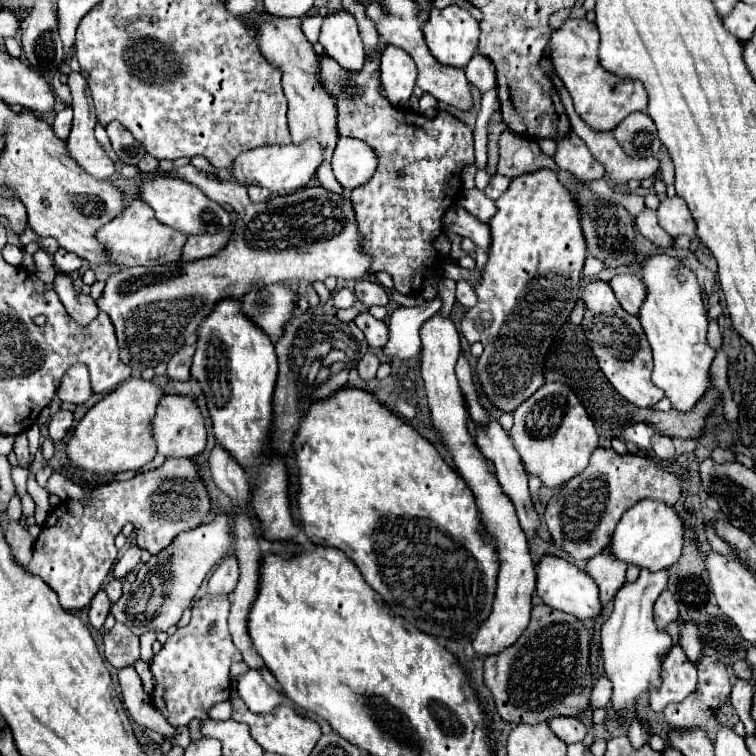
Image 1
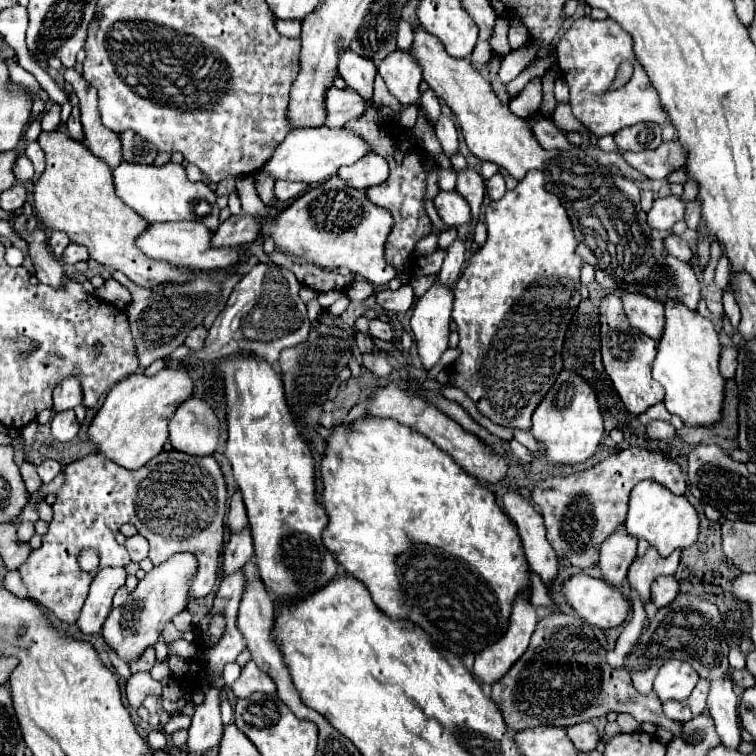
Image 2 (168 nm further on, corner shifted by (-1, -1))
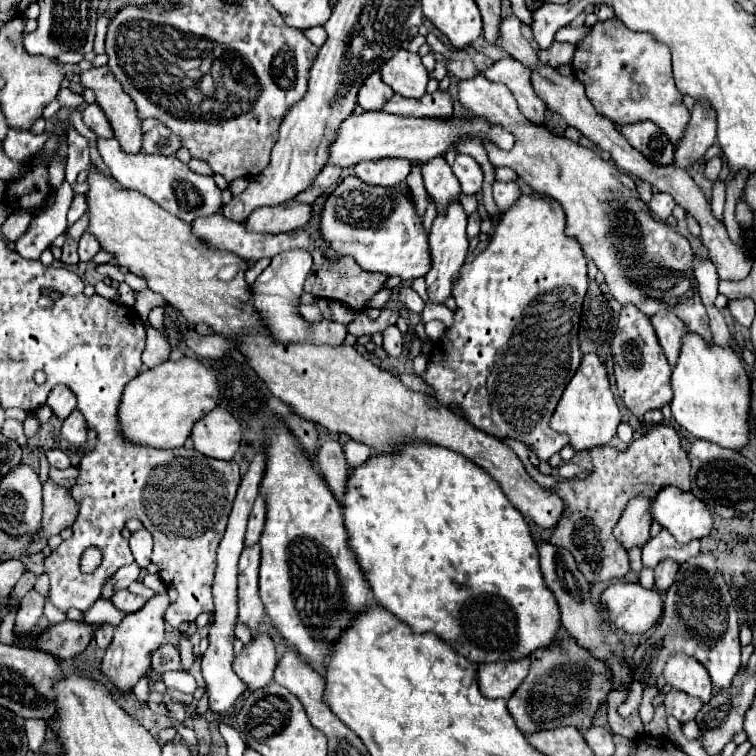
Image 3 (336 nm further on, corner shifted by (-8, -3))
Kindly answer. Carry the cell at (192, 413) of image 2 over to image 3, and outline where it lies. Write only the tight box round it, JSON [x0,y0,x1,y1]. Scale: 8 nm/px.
[192,408,242,460]

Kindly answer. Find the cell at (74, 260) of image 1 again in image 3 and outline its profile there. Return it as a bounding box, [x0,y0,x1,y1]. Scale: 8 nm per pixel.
[78,230,100,262]

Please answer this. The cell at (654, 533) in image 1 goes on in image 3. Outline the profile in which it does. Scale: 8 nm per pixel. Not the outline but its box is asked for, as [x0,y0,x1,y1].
[652,486,714,544]

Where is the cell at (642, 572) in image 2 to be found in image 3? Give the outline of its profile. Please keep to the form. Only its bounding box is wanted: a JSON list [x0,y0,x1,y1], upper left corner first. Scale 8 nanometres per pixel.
[642,528,700,568]

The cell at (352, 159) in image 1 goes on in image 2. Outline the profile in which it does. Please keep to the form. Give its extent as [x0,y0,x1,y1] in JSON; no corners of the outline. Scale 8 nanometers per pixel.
[337,152,389,190]

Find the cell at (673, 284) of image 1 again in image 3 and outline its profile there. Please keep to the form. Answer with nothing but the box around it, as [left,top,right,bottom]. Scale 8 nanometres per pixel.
[672,332,750,452]

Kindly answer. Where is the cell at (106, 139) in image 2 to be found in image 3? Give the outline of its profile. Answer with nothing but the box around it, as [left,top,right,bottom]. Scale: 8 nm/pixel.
[80,66,142,152]

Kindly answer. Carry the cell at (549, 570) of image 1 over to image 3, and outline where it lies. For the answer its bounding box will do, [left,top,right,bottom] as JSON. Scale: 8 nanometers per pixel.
[602,582,662,634]

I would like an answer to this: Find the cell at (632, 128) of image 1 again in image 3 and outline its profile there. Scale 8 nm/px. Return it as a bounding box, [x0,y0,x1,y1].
[620,120,674,166]

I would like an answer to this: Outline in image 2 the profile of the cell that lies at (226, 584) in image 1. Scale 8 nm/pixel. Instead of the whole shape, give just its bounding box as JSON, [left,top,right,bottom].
[223,530,253,576]

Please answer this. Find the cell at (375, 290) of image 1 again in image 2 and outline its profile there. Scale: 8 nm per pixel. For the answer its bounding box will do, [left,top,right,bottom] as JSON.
[375,284,415,312]

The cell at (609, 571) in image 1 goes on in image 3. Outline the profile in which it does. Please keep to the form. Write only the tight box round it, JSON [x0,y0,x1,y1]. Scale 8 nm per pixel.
[614,496,652,548]

